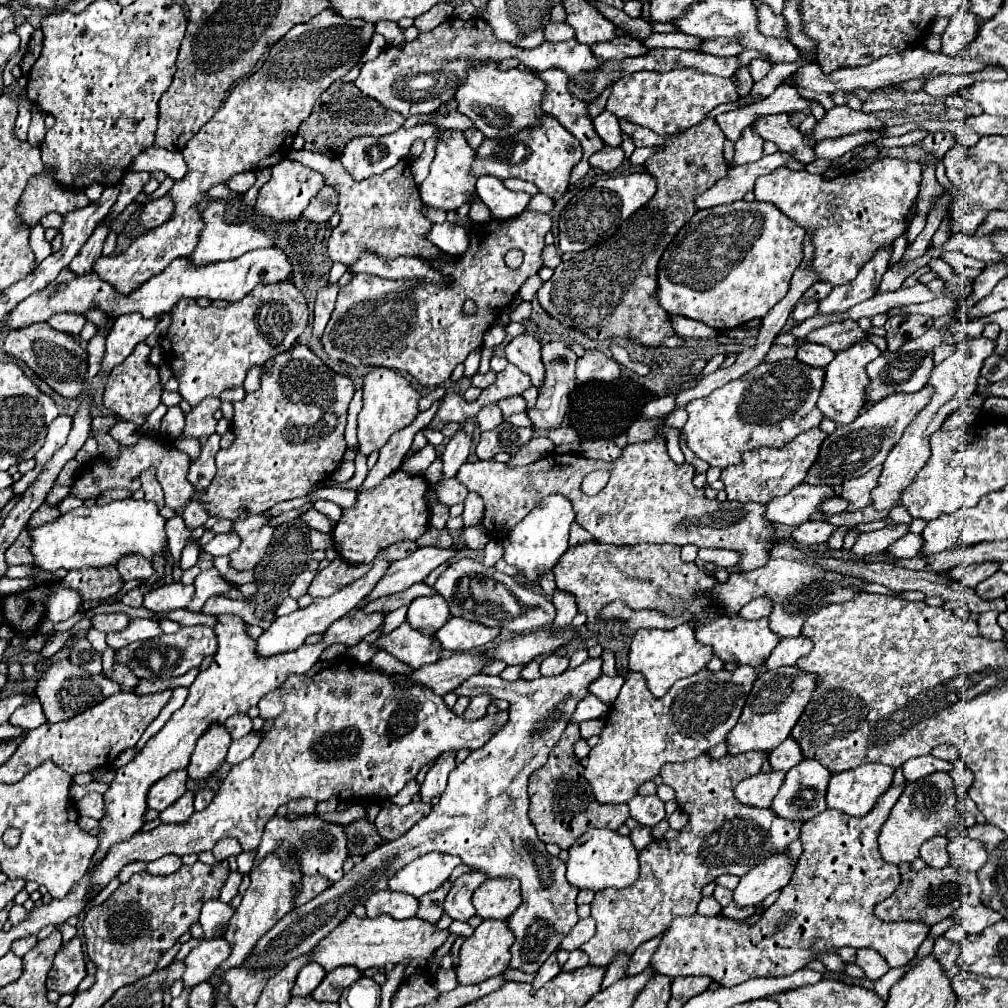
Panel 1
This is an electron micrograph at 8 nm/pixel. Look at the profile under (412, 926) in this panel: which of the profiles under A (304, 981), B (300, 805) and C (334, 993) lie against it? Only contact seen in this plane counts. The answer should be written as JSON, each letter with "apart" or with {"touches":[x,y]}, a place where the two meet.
{"A":{"touches":[320,965]},"B":"apart","C":{"touches":[346,965]}}

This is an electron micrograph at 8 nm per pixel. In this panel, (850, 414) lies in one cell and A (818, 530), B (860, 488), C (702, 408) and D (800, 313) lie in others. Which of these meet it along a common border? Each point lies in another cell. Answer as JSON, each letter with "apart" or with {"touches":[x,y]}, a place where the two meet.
{"A":"apart","B":"apart","C":{"touches":[821,393]},"D":"apart"}

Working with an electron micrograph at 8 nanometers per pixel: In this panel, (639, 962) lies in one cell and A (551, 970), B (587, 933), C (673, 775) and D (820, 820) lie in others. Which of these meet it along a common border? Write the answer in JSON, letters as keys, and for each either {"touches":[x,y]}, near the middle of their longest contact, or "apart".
{"A":"apart","B":"apart","C":{"touches":[647,940]},"D":{"touches":[657,948]}}

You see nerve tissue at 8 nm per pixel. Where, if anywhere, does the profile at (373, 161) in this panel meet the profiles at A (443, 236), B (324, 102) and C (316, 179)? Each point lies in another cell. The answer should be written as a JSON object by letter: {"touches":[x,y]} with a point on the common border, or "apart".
{"A":"apart","B":{"touches":[367,135]},"C":"apart"}

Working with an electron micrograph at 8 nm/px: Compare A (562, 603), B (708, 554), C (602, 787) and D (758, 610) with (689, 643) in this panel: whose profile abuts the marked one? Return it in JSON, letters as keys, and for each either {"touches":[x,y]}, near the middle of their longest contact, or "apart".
{"A":"apart","B":"apart","C":{"touches":[670,688]},"D":"apart"}

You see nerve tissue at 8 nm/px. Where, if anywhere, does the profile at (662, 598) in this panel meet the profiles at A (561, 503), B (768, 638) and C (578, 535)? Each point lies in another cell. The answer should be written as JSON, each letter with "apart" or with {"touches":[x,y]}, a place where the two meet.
{"A":{"touches":[559,559]},"B":{"touches":[711,622]},"C":{"touches":[582,544]}}

